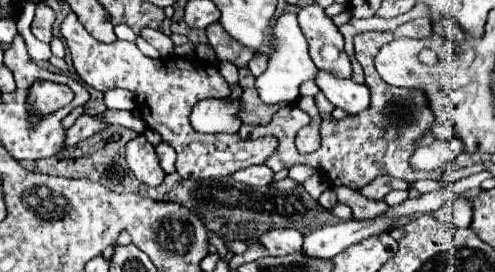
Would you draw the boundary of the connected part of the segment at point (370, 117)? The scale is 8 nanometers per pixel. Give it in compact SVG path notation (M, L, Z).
M416 18L412 22L406 22L398 26L396 30L386 30L386 32L360 32L354 36L354 50L356 50L356 60L362 64L364 74L366 74L366 86L370 88L370 106L368 110L356 115L348 115L341 120L322 119L320 124L320 134L322 134L322 146L312 152L312 154L300 154L296 150L294 138L298 131L308 125L311 117L302 112L296 104L282 106L272 122L268 124L242 124L238 134L246 138L258 138L272 134L278 138L278 152L266 162L266 166L272 168L272 172L292 168L294 164L308 164L312 168L318 168L332 186L350 186L354 190L360 190L362 186L370 184L376 176L388 174L406 182L414 182L420 178L438 178L430 176L430 172L414 172L408 164L408 158L416 150L416 142L422 140L426 128L432 128L434 124L434 114L430 110L430 104L426 100L424 90L420 88L400 88L400 86L390 86L386 84L378 72L374 70L374 56L378 50L396 40L396 38L428 38L432 34L432 24L430 18Z

